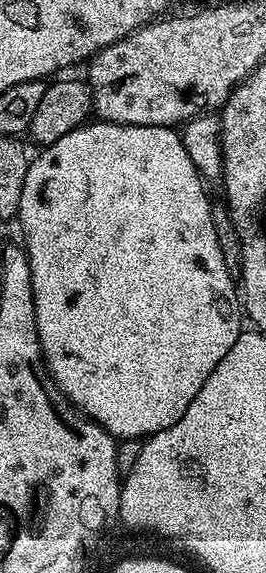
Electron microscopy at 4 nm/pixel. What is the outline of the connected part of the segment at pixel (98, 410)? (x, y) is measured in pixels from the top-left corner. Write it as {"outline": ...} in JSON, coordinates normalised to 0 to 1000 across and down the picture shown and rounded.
{"outline":[[[327,213],[241,234],[241,241],[169,253],[147,265],[158,267],[117,277],[105,304],[90,311],[90,339],[75,339],[60,391],[83,396],[83,412],[98,417],[90,435],[117,464],[135,576],[158,623],[173,627],[173,647],[263,696],[263,703],[380,747],[406,750],[417,761],[444,768],[571,763],[692,729],[692,716],[722,709],[722,695],[752,688],[752,674],[782,667],[782,653],[827,639],[827,625],[872,611],[887,590],[917,578],[902,510],[883,483],[880,489],[865,483],[865,468],[850,462],[850,447],[820,421],[820,398],[805,393],[789,349],[774,344],[778,323],[737,297],[680,236],[650,222]]]}

